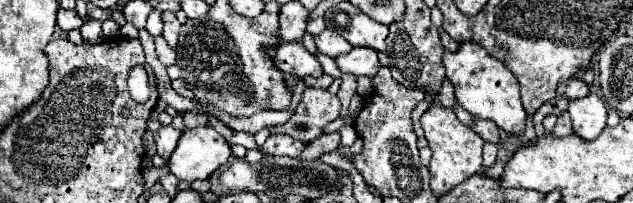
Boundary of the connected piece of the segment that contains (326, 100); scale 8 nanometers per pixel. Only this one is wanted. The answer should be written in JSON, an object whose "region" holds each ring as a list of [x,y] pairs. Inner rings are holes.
{"region":[[[307,88],[295,116],[283,125],[272,127],[271,134],[285,134],[301,142],[311,142],[323,136],[325,126],[339,116],[339,110],[341,100],[337,96],[327,90]]]}

